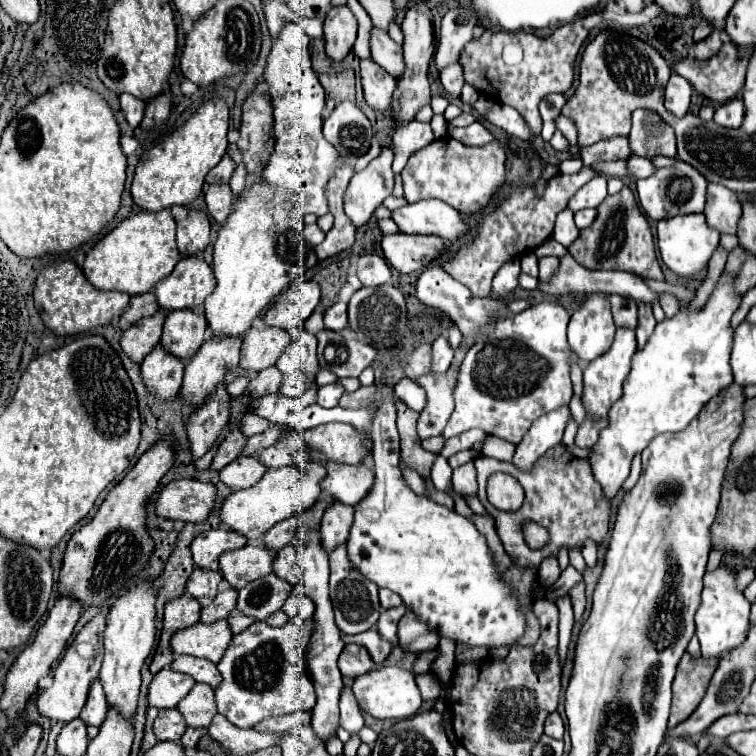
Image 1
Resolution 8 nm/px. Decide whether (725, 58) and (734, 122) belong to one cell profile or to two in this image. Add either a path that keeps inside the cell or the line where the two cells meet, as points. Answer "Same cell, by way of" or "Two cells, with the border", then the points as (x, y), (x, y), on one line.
Two cells, with the border (720, 103), (725, 103), (726, 101), (732, 100), (733, 98), (739, 96)

